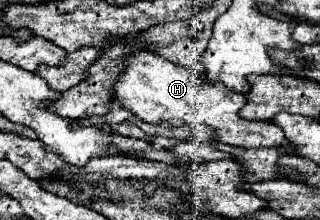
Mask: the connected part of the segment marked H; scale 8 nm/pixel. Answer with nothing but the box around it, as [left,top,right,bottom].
[115,52,287,148]

